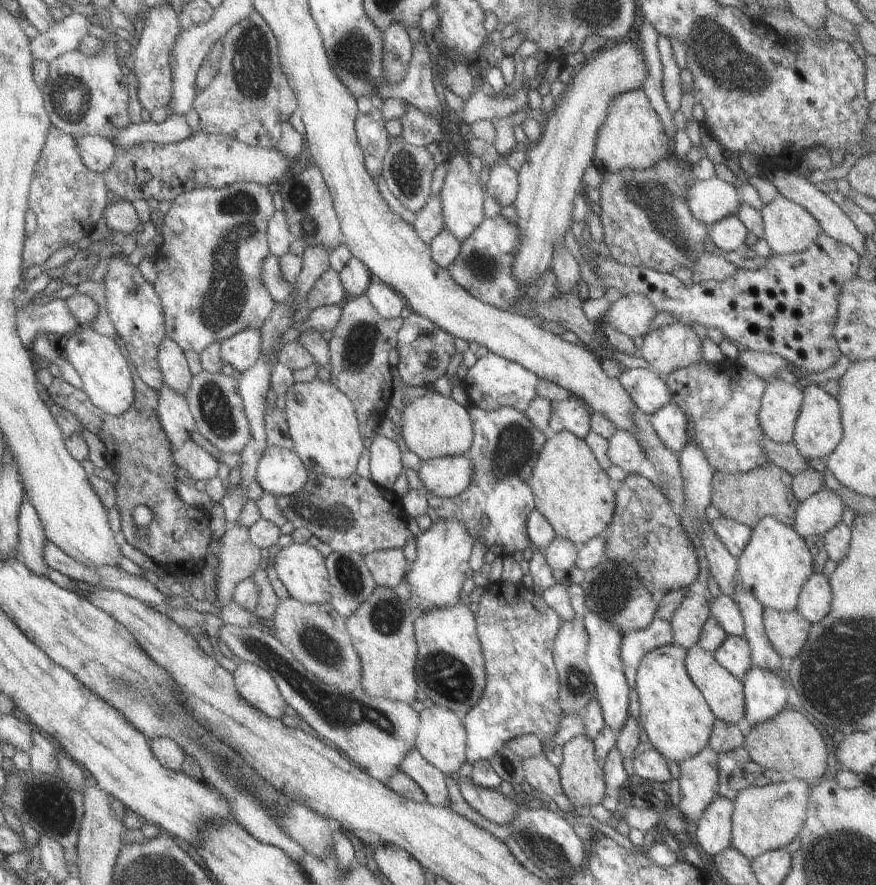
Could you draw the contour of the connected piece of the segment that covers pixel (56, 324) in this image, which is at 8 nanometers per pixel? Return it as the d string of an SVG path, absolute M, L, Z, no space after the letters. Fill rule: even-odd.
M54 298L43 305L29 301L16 309L15 326L23 348L30 352L33 337L38 332L66 336L82 324L69 312L63 298Z

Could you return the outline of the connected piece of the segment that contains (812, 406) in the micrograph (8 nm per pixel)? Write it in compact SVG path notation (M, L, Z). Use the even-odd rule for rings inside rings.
M809 385L802 389L800 411L794 422L791 442L805 459L822 458L828 455L840 441L842 426L836 398L823 391L820 385Z

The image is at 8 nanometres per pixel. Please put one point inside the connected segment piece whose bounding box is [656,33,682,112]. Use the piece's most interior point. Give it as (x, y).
(671, 86)

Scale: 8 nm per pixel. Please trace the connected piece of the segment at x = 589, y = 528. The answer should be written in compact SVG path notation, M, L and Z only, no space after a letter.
M559 431L545 439L537 454L536 463L532 466L529 477L534 509L539 511L555 531L555 536L583 544L599 533L605 533L614 516L614 492L609 487L609 478L599 466L591 449L583 439L567 431Z

